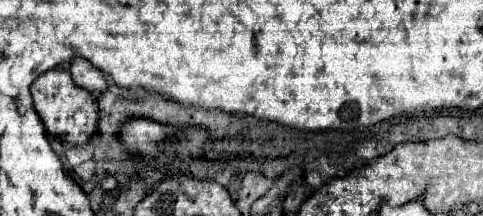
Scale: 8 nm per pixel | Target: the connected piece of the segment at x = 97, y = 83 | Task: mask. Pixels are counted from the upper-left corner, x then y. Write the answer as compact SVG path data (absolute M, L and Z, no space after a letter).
M75 57L69 63L69 73L71 73L73 81L89 93L97 95L97 93L103 93L107 89L107 77L97 67L93 67L87 59Z

